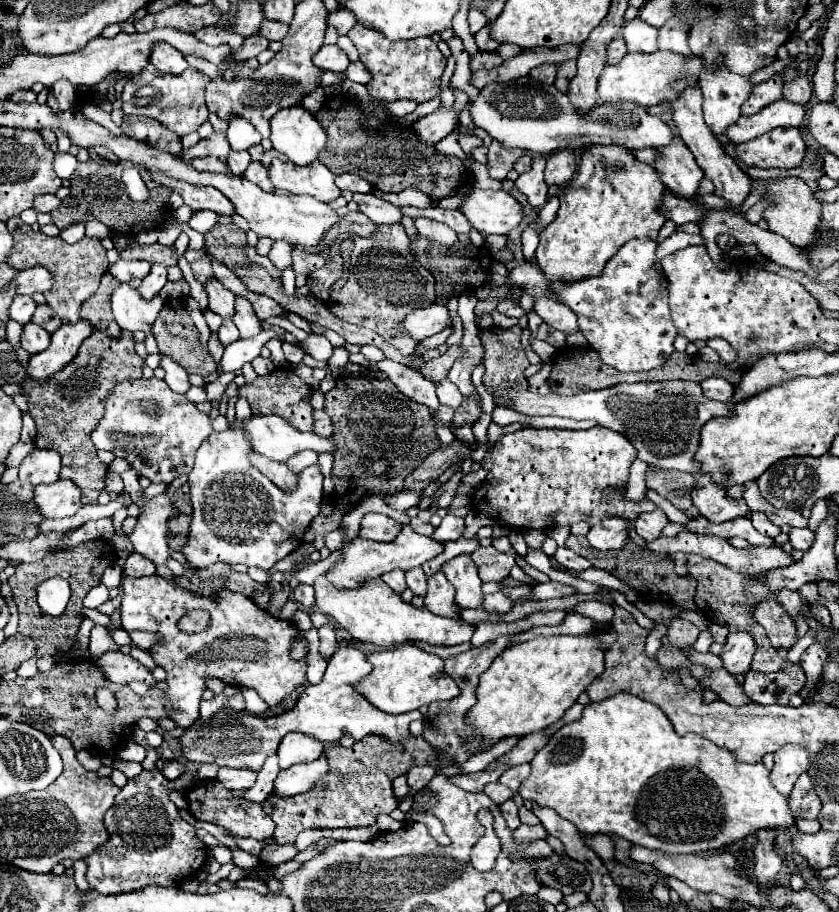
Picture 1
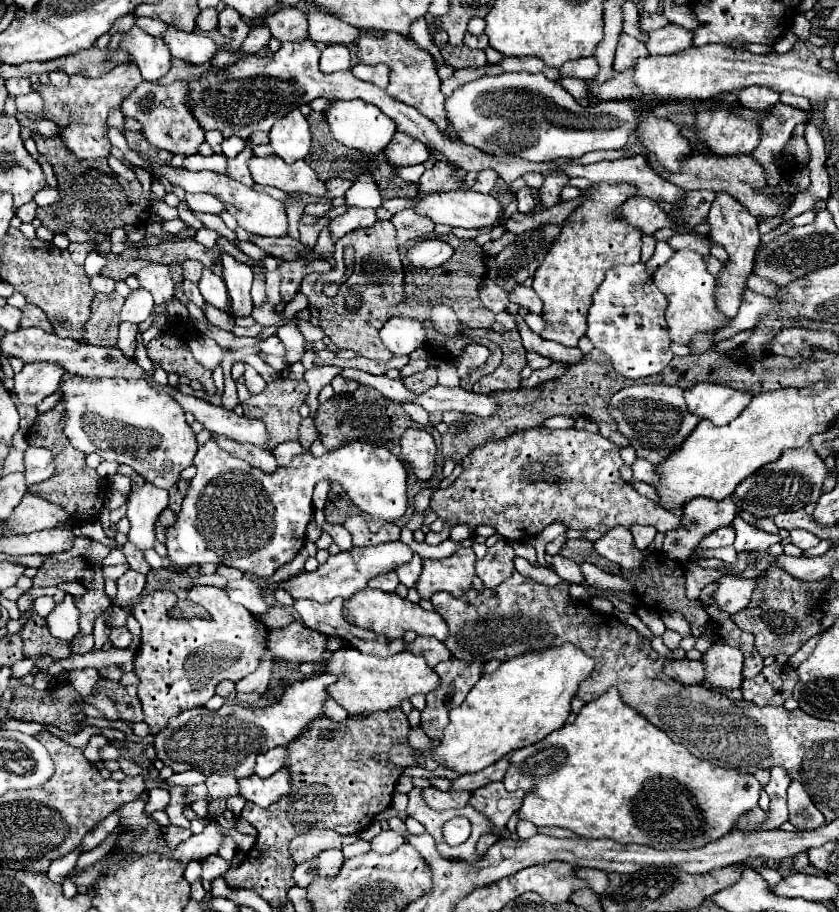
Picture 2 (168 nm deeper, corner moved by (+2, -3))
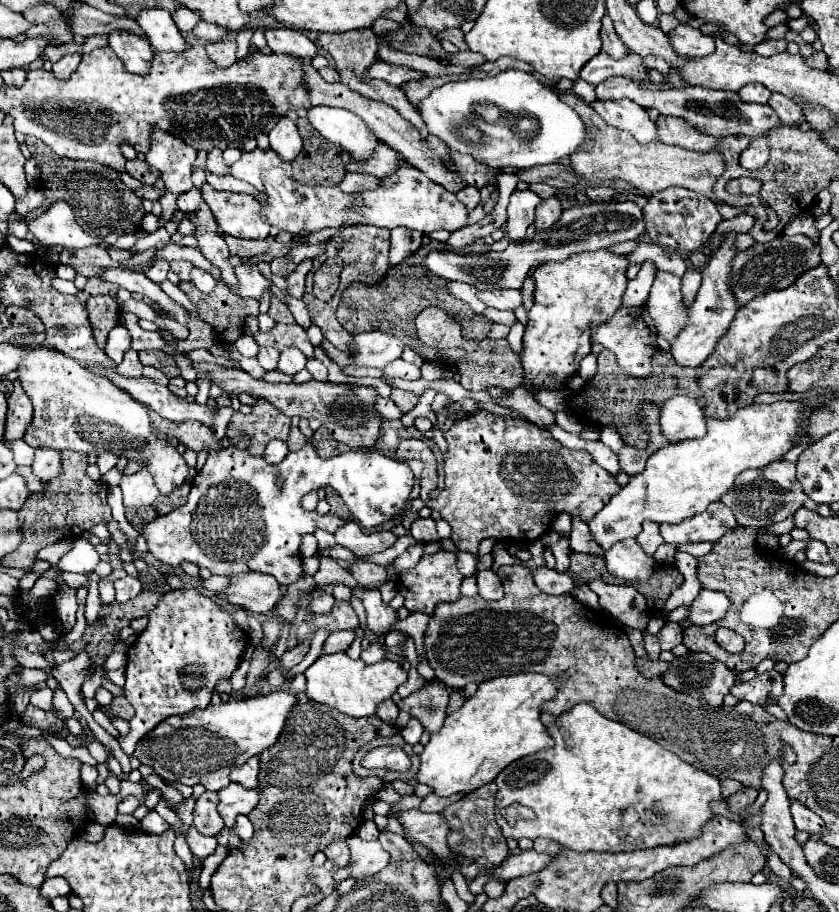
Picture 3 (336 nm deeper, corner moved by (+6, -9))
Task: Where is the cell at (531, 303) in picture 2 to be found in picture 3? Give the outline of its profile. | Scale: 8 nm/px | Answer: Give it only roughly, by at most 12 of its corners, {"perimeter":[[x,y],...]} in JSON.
{"perimeter":[[481,291],[487,307],[517,309],[523,303],[521,291]]}

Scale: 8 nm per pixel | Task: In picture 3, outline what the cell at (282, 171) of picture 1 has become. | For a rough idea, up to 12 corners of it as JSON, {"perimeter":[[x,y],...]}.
{"perimeter":[[273,149],[243,153],[231,165],[235,179],[263,191],[263,171],[285,169],[291,177],[291,163],[281,161]]}

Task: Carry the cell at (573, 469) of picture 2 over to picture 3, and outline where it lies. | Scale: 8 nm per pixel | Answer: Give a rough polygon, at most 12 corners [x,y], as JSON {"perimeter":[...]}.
{"perimeter":[[479,411],[427,507],[459,551],[531,543],[621,489],[587,451]]}

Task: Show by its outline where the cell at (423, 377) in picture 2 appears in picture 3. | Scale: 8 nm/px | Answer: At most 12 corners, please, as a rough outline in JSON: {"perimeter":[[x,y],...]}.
{"perimeter":[[393,389],[391,401],[409,413],[419,395],[411,391]]}

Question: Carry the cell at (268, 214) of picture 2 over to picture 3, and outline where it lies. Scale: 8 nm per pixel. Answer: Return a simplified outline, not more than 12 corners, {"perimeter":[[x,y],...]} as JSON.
{"perimeter":[[217,191],[201,195],[221,231],[267,239],[271,225],[253,195]]}

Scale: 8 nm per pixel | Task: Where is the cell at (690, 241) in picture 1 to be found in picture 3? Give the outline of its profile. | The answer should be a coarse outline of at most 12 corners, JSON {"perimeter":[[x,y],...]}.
{"perimeter":[[653,261],[641,265],[639,275],[629,281],[623,305],[637,307],[647,301],[657,273]]}

